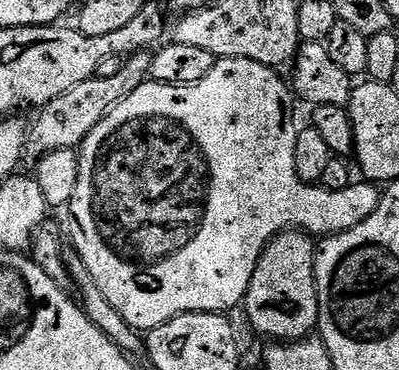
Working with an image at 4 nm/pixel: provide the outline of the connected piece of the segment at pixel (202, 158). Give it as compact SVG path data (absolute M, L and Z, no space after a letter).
M221 59L215 62L213 69L201 77L193 85L178 87L164 83L144 81L121 105L117 105L107 116L85 137L78 148L79 168L77 169L77 189L73 189L73 197L65 208L65 214L71 218L70 246L81 257L85 269L93 277L97 289L125 317L130 327L140 333L152 331L157 325L167 323L173 317L184 315L190 311L230 312L230 307L238 308L249 289L249 281L253 281L253 273L257 269L257 261L263 256L267 244L276 235L282 235L288 229L298 229L312 237L340 235L342 231L353 229L353 225L361 225L365 217L372 215L377 209L381 191L370 181L360 182L349 189L340 191L324 191L315 185L301 182L295 176L293 149L297 126L287 112L287 106L293 100L290 86L283 84L284 80L265 65L257 65L257 61L248 59Z

